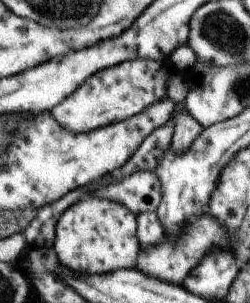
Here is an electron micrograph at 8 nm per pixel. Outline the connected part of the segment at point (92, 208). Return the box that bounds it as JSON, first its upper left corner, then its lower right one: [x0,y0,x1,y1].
[53,197,140,275]

